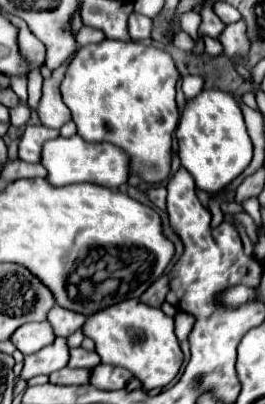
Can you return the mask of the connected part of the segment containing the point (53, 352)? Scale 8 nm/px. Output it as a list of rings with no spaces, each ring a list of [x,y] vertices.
[[[56,337],[54,343],[50,343],[48,347],[40,349],[38,353],[26,355],[24,357],[24,369],[22,369],[22,379],[28,381],[34,375],[50,375],[62,367],[68,365],[68,345],[66,339]]]

